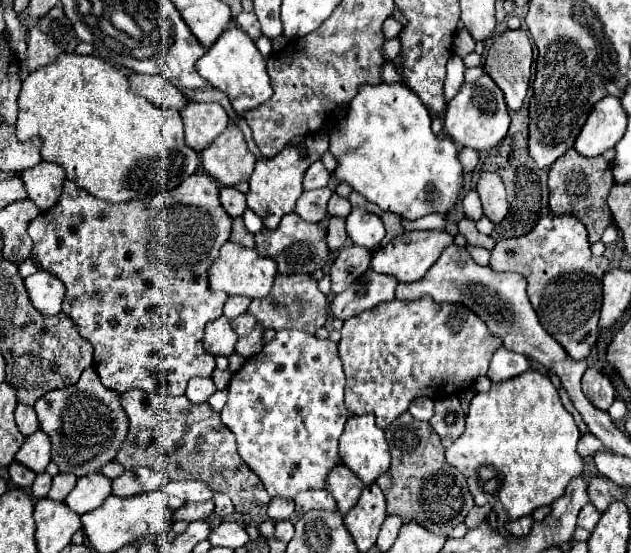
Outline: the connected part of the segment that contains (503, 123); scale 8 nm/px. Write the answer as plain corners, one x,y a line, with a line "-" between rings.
482,75
476,83
464,83
460,91
448,101
448,109
444,115
444,131
458,147
470,147
480,153
490,151
506,137
508,127
510,113
504,95
488,75

